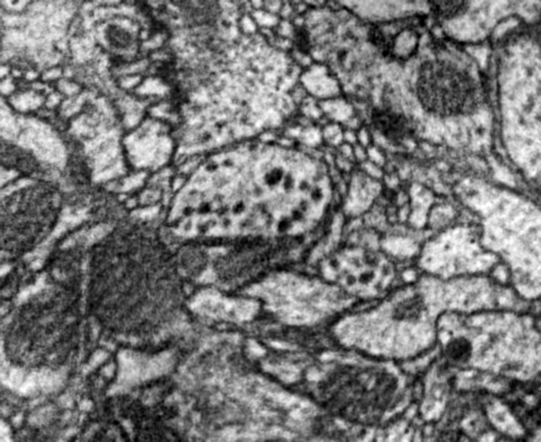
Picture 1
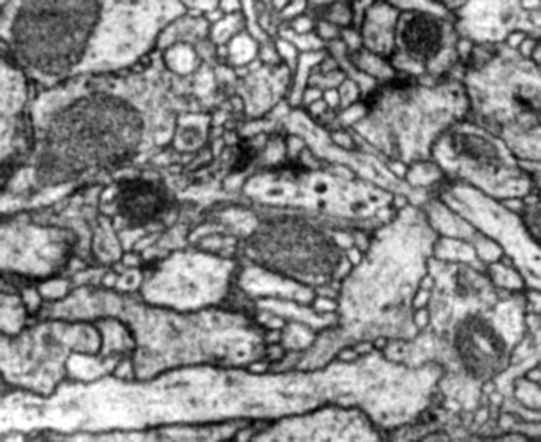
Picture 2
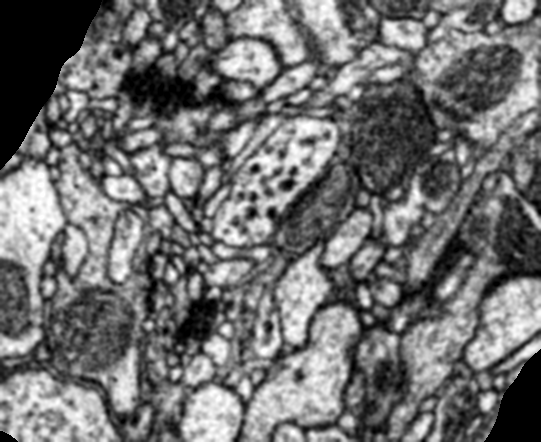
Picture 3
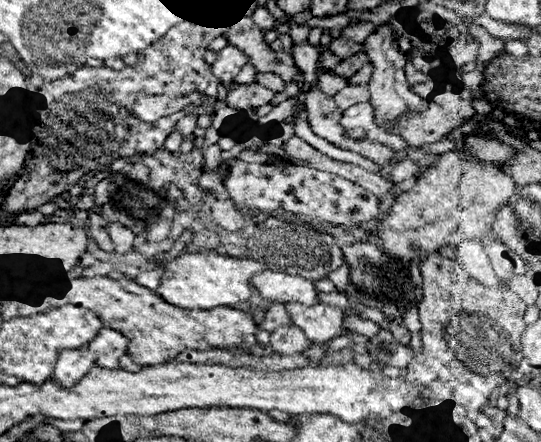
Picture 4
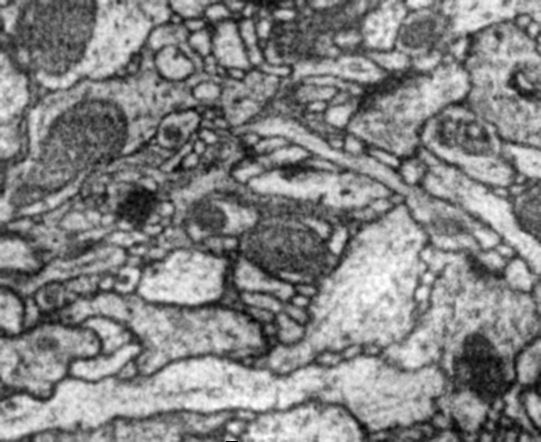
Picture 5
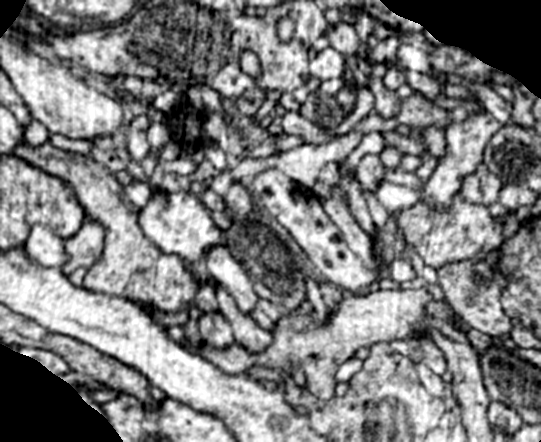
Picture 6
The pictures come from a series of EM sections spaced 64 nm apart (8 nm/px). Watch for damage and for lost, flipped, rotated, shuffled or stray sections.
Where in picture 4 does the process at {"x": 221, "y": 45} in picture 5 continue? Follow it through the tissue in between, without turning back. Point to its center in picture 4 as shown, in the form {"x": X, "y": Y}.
{"x": 227, "y": 68}

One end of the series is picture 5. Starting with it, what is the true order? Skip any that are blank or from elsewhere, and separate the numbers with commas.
5, 2, 6, 4, 3, 1

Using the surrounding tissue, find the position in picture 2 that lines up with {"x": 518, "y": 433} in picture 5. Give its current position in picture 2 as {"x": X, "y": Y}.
{"x": 509, "y": 416}

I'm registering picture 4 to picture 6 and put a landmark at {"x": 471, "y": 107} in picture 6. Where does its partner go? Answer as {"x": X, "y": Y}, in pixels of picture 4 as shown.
{"x": 371, "y": 12}

